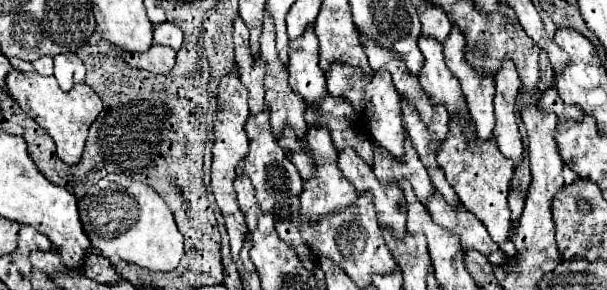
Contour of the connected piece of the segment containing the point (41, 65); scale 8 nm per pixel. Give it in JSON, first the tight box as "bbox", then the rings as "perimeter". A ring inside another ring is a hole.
{"bbox":[32,57,54,75],"perimeter":[[[40,57],[36,63],[32,63],[34,65],[34,69],[38,71],[38,73],[42,73],[42,75],[52,75],[52,69],[54,69],[54,59],[52,57]]]}

